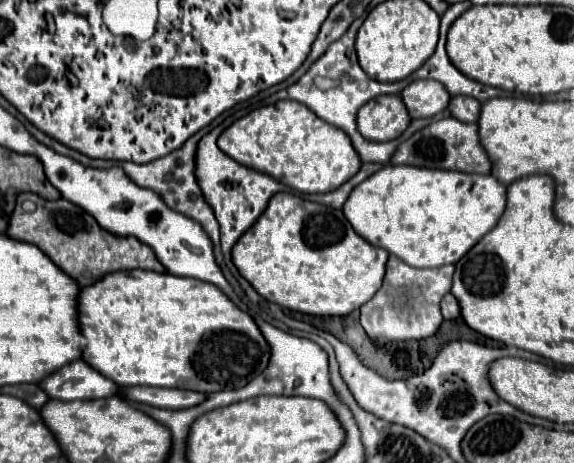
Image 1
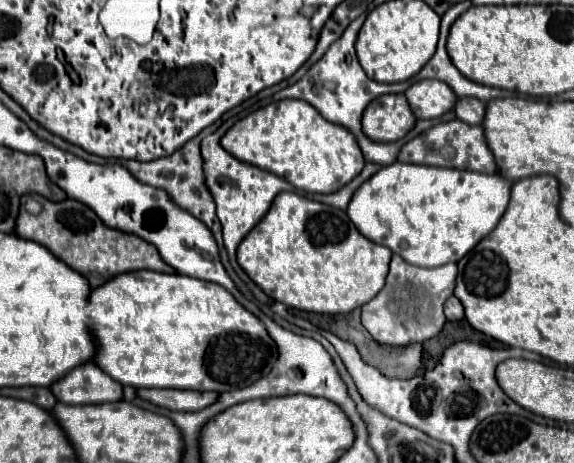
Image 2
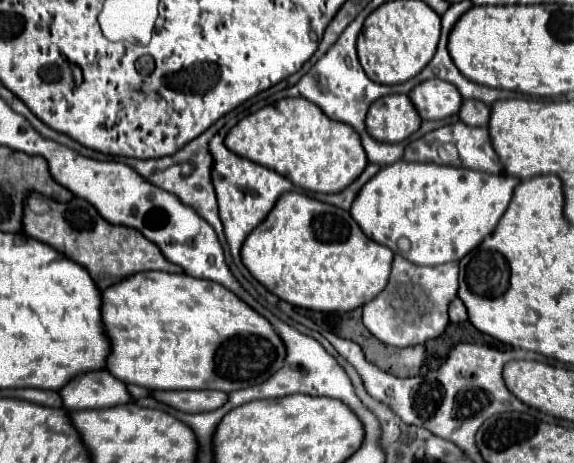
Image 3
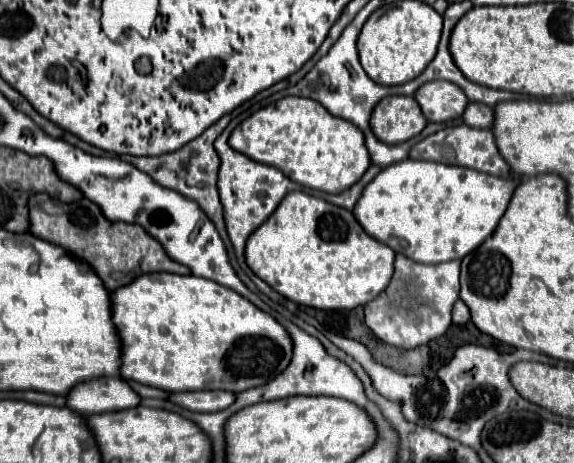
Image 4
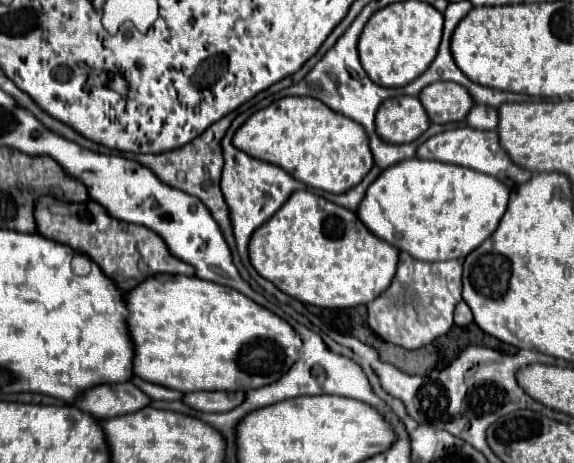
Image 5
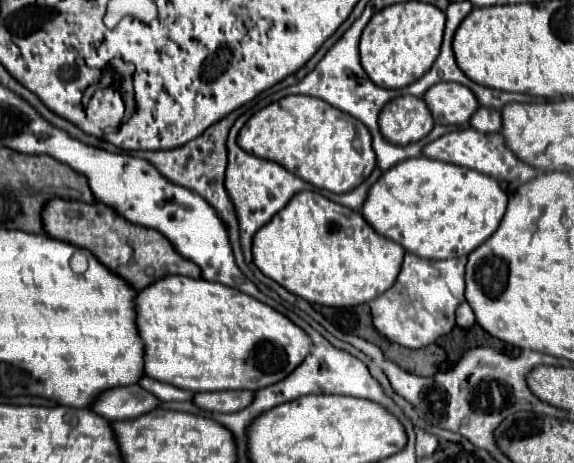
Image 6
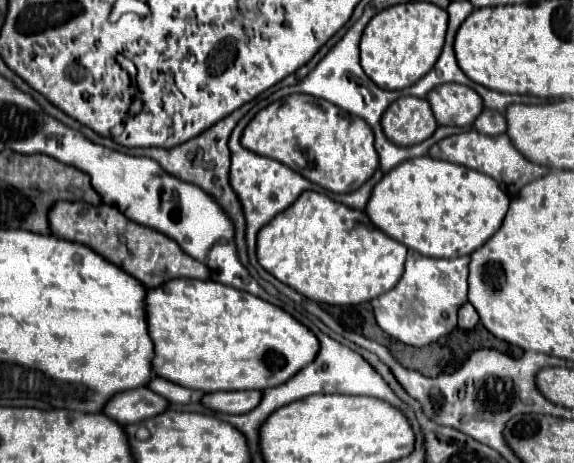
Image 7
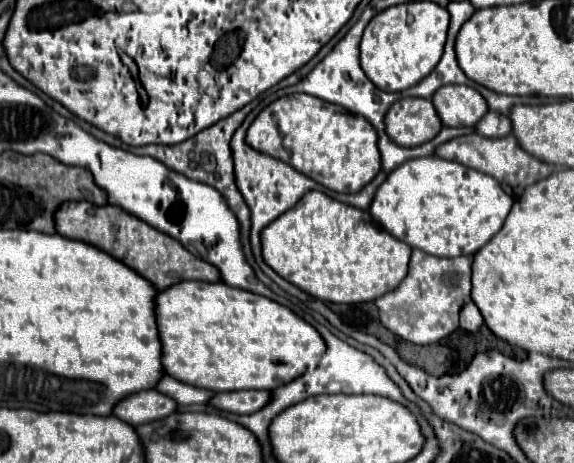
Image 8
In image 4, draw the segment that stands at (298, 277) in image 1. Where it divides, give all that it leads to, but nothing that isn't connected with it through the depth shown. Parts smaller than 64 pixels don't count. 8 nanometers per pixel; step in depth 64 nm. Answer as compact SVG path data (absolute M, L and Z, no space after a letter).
M290 192L246 242L246 264L284 298L320 310L352 310L374 300L392 278L394 250L370 238L354 214L322 198Z

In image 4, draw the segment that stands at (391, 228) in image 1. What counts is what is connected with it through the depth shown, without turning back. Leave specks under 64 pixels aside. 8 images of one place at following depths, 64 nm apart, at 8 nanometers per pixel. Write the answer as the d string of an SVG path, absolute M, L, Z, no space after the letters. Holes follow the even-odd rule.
M406 158L382 168L364 188L352 212L368 236L414 262L452 262L462 260L494 232L518 182L518 178L498 178L462 166ZM402 240L408 242L406 248L400 246Z

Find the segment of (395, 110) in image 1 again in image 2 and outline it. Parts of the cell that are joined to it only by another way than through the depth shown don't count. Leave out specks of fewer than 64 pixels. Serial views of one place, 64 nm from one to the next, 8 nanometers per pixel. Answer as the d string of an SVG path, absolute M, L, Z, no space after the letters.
M384 94L362 112L362 132L376 142L394 142L414 126L414 114L404 94Z

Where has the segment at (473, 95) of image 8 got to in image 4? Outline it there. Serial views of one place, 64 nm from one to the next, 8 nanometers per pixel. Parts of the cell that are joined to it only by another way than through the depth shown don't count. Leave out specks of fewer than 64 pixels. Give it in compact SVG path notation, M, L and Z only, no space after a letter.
M432 80L428 84L422 84L414 92L414 100L418 102L428 122L446 122L460 118L468 104L464 92L460 92L456 84L446 80Z

